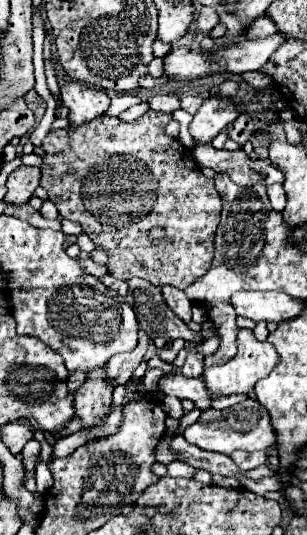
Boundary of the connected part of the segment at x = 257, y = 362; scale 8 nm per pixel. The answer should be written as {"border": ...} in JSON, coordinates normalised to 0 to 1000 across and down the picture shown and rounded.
{"border":[[[785,613],[772,624],[772,665],[759,665],[752,673],[739,673],[720,684],[687,684],[661,692],[661,707],[668,707],[668,721],[681,725],[681,733],[694,733],[694,740],[739,740],[739,736],[818,736],[824,721],[837,718],[844,707],[876,703],[876,695],[889,692],[889,684],[902,680],[909,662],[896,658],[889,643],[876,643],[870,636],[850,639],[831,632],[824,617],[811,613]]]}

